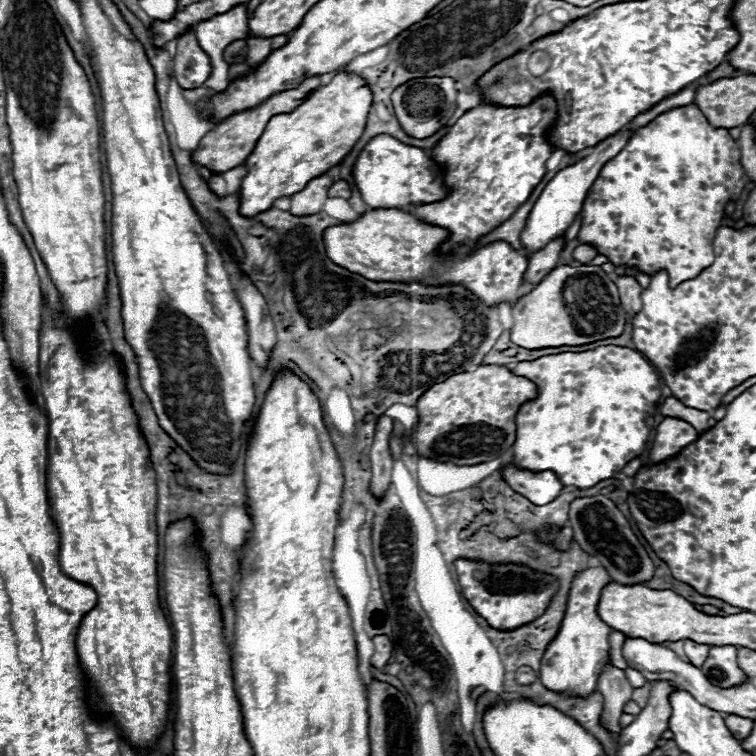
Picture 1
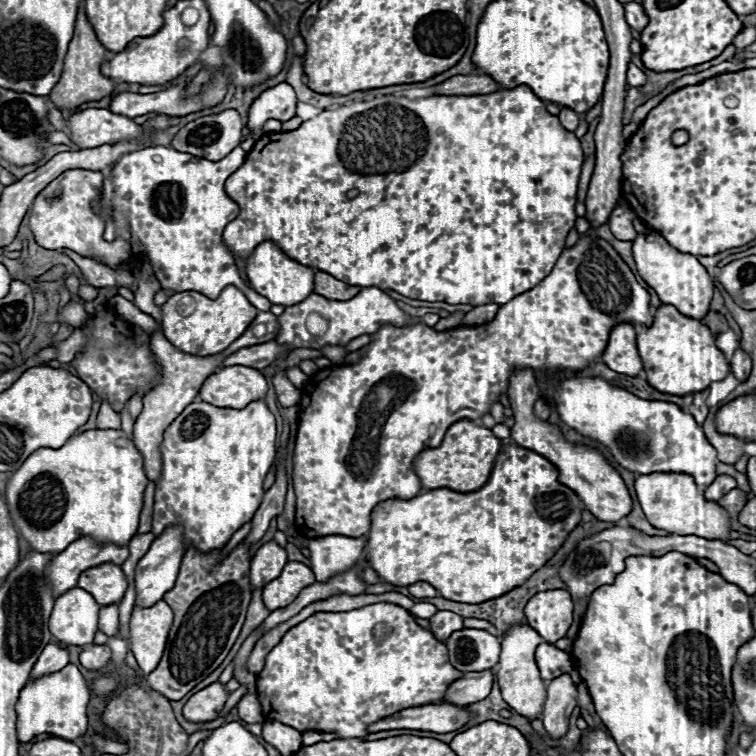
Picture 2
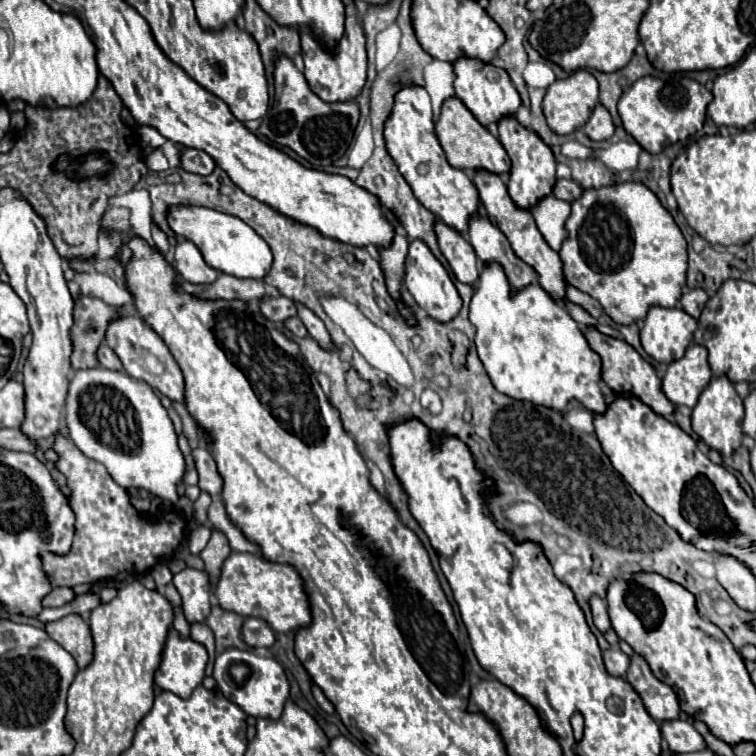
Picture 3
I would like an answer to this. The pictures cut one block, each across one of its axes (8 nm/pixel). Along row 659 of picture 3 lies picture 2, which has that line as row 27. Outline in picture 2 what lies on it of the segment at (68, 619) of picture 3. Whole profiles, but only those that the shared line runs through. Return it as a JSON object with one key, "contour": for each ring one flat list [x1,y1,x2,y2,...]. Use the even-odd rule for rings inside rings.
{"contour":[[78,4,78,14,76,14,76,24,74,24,74,36,68,44,68,54,64,58,64,70,60,80,56,82,56,86,50,92,50,100,58,106,58,108,76,108,82,102,90,102,90,100,100,100,104,96,110,96,114,86,112,80,104,80,104,76,100,76,100,60,106,60,106,48,98,42,94,28,90,26,86,14,84,14,84,4]]}

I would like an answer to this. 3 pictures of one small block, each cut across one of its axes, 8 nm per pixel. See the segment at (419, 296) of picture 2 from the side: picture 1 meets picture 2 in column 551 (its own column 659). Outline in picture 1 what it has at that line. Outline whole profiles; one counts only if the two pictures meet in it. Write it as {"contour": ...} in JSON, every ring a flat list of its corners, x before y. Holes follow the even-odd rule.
{"contour":[[678,106,658,114,650,124,638,128,628,144,600,170,600,176,588,190,582,204,580,244,590,244,614,266,636,268,648,276,660,270,668,272,670,288,696,278,712,264,712,240,720,228,726,200,738,200,746,182,740,164,740,146,726,128,714,128,698,106]]}

